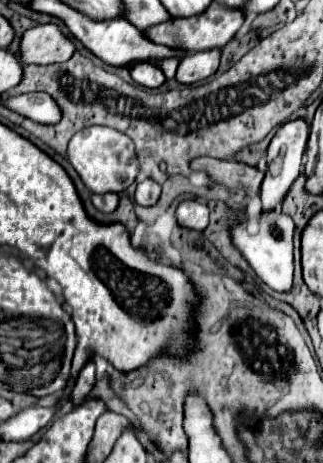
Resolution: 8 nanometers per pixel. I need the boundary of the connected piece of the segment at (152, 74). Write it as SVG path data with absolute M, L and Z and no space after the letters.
M151 61L133 63L133 65L129 67L129 73L131 73L131 77L133 77L135 83L139 83L139 85L143 85L143 87L149 87L149 89L159 87L159 85L165 81L163 71L161 71L155 63L151 63Z

